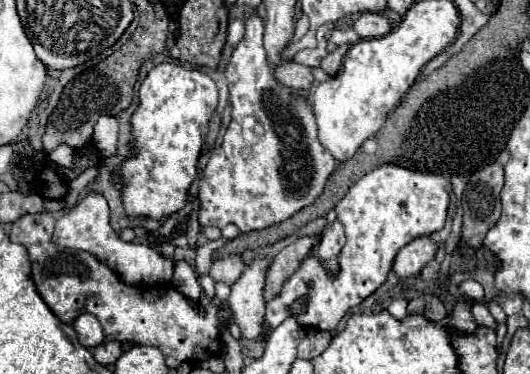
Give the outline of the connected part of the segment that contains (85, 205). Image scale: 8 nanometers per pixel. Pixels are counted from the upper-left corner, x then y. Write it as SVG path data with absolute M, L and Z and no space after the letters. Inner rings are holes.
M89 193L71 211L67 211L63 217L57 219L53 241L61 247L81 249L95 255L99 261L107 263L119 275L119 279L125 281L125 285L157 287L157 285L167 285L173 279L173 261L165 259L147 245L125 243L119 239L119 235L113 231L109 223L109 205L105 197L99 193Z

